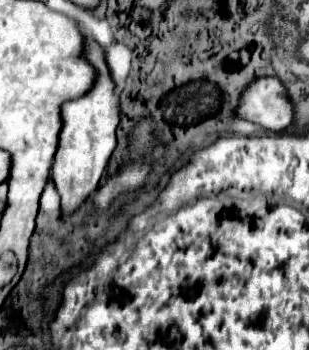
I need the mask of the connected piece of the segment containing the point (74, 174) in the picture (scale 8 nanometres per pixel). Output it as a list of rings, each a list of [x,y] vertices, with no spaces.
[[[85,40],[85,56],[91,60],[91,64],[97,70],[97,84],[93,86],[91,94],[85,94],[79,100],[65,102],[61,108],[63,116],[63,130],[59,134],[59,148],[53,162],[53,182],[61,196],[61,212],[73,214],[83,206],[83,202],[97,190],[99,180],[107,168],[107,162],[115,150],[115,130],[119,124],[119,98],[115,96],[115,84],[109,78],[105,60],[103,60],[103,48],[93,42]]]

